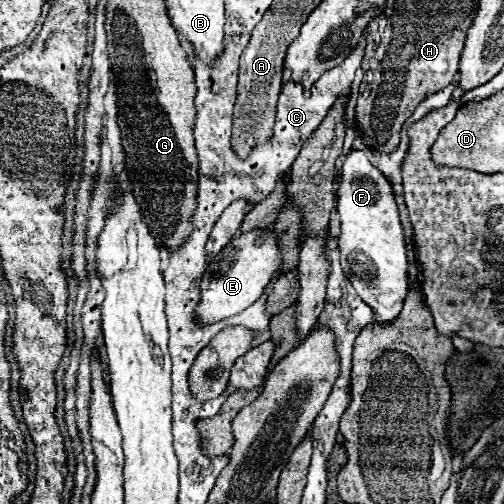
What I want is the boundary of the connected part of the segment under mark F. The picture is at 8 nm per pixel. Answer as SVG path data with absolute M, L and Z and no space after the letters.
M362 150L346 154L342 164L342 180L338 192L338 212L342 230L338 236L340 262L348 280L360 298L378 316L376 322L392 322L402 310L408 294L408 258L406 240L400 224L400 212L392 182L370 164Z

